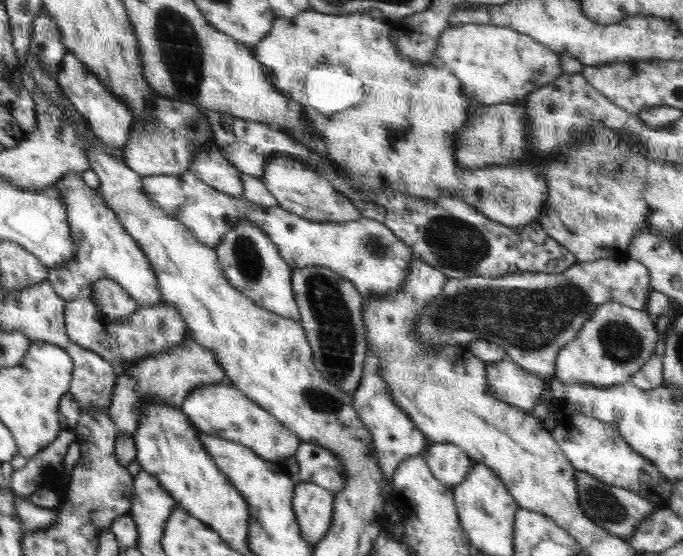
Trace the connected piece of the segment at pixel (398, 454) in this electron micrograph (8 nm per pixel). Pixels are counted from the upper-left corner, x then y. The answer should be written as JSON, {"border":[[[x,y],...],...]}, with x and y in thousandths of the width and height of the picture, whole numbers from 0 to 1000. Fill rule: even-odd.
{"border":[[[540,642],[531,662],[531,676],[527,692],[518,701],[517,730],[530,755],[534,770],[546,786],[545,822],[551,822],[559,854],[574,863],[583,835],[606,817],[618,817],[630,800],[624,784],[606,764],[600,750],[578,727],[575,709],[564,692],[558,669],[558,651],[553,642]]]}

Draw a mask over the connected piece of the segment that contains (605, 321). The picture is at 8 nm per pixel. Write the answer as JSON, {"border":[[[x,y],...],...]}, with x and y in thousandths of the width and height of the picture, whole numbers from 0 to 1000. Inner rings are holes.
{"border":[[[900,540],[890,541],[876,549],[840,610],[817,631],[808,678],[829,692],[908,692],[921,687],[952,640],[963,633],[963,619],[959,572],[949,559],[931,558]]]}

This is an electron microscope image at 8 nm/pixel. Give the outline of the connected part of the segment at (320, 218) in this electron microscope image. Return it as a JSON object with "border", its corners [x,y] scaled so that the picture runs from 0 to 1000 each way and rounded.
{"border":[[[407,277],[395,288],[394,295],[389,295],[381,322],[395,349],[404,354],[407,371],[452,397],[499,401],[530,390],[524,374],[504,349],[495,345],[477,320],[428,279]]]}

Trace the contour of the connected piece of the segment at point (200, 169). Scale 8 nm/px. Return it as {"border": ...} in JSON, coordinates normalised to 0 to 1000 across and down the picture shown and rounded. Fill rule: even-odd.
{"border":[[[290,273],[277,297],[277,306],[299,331],[316,338],[343,356],[357,354],[354,311],[343,300],[325,273]]]}

